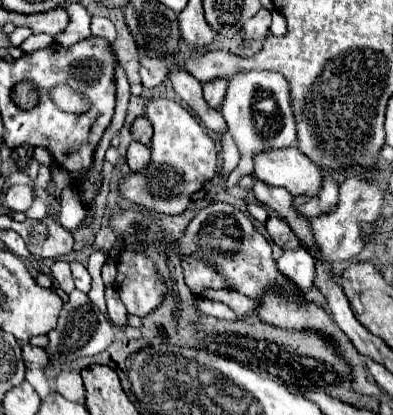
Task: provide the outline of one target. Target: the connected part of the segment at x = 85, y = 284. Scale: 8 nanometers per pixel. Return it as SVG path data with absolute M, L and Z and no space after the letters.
M70 262L70 270L72 270L72 276L74 276L76 288L88 294L90 288L92 288L92 278L90 278L86 266L82 266L80 262Z

